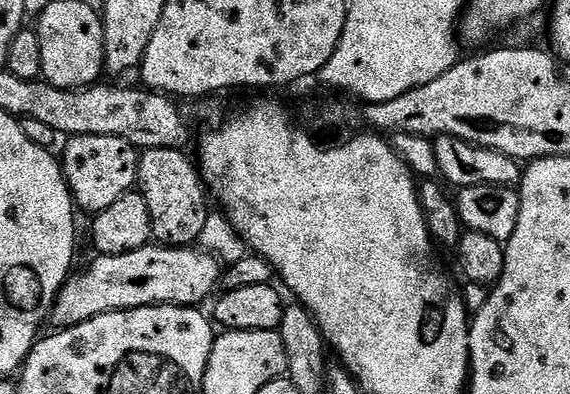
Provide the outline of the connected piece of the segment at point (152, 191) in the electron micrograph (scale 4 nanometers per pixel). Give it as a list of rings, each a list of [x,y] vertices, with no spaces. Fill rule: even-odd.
[[[152,148],[141,151],[138,159],[137,189],[148,200],[152,212],[153,241],[163,246],[190,248],[197,243],[208,217],[206,198],[208,191],[199,167],[185,158],[182,150]]]

